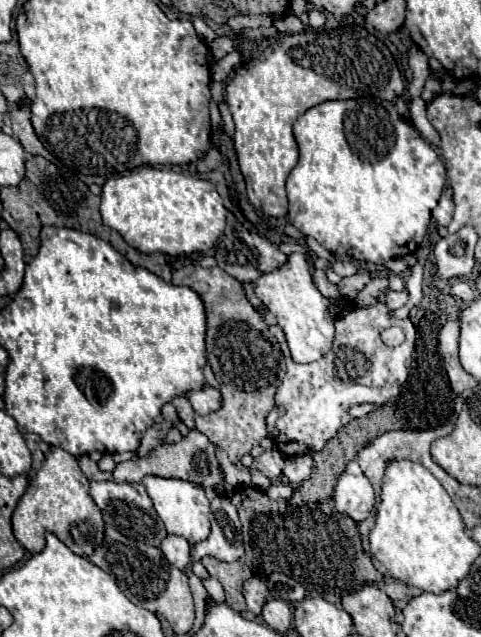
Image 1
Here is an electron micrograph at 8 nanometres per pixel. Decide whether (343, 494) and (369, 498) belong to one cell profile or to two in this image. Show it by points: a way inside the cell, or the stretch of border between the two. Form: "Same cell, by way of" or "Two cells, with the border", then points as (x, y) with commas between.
Same cell, by way of (350, 486)

